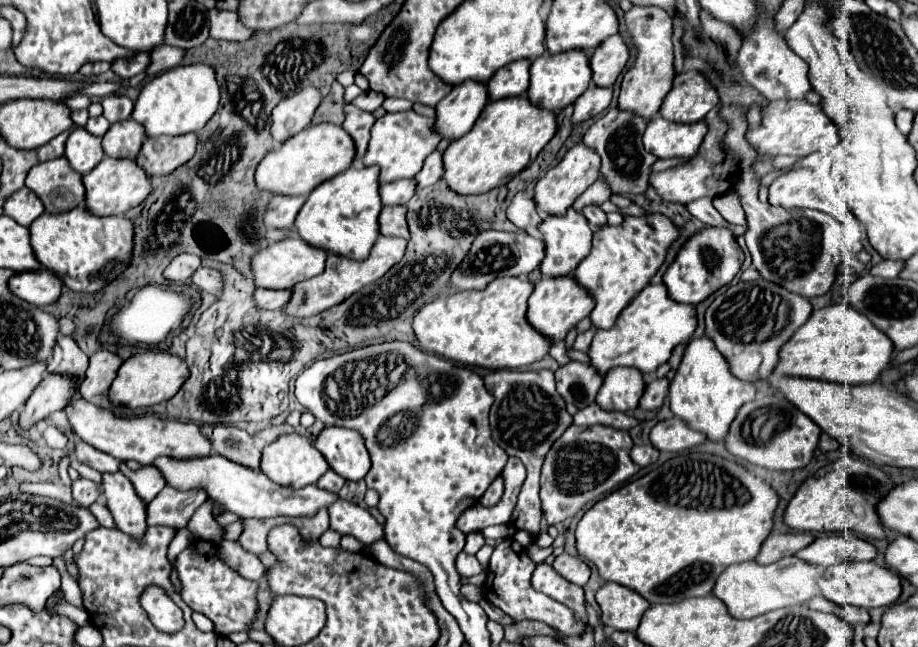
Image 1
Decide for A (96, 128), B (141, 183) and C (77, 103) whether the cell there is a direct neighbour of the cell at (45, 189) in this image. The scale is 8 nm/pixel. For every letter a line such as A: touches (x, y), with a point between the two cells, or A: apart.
A: apart
B: touches (84, 189)
C: apart

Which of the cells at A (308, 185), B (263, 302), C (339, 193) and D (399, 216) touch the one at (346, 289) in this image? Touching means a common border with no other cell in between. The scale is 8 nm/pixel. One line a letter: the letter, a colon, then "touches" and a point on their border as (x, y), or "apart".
A: apart
B: touches (288, 299)
C: touches (354, 259)
D: touches (393, 236)

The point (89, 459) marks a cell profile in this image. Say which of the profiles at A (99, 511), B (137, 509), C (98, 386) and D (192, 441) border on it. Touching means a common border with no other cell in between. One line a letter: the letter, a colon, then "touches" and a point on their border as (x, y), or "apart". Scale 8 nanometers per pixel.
A: apart
B: touches (111, 473)
C: apart
D: touches (99, 450)

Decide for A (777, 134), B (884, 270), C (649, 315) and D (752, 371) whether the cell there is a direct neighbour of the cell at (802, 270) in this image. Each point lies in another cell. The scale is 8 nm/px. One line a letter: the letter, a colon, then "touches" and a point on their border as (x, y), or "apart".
A: touches (750, 143)
B: apart
C: apart
D: touches (784, 287)

